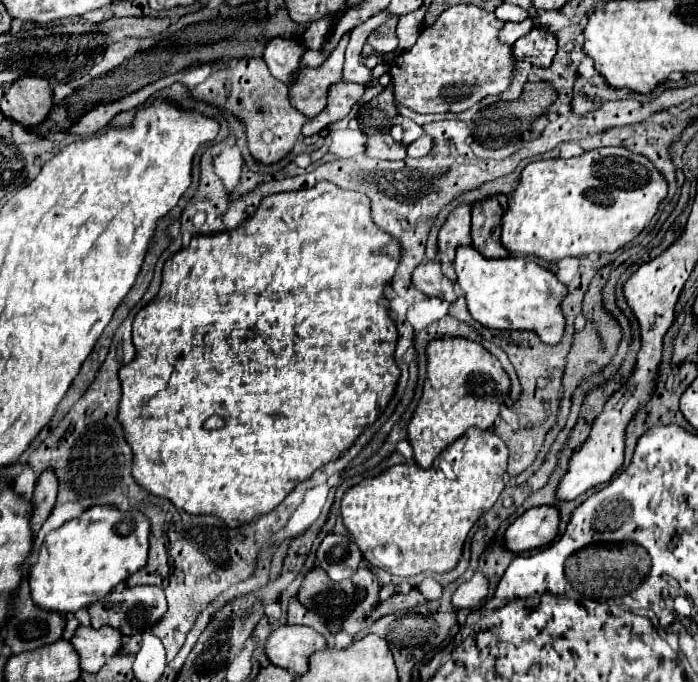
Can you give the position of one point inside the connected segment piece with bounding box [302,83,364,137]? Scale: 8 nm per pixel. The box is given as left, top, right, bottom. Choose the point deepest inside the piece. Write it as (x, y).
(342, 96)

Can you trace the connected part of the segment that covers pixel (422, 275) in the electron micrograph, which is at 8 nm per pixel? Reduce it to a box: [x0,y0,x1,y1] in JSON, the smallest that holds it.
[412,261,458,303]

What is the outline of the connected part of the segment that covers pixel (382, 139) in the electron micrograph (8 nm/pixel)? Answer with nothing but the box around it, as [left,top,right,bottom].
[366,133,406,161]

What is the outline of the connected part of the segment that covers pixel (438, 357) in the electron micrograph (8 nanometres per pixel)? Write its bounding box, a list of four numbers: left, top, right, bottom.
[408,337,508,467]

